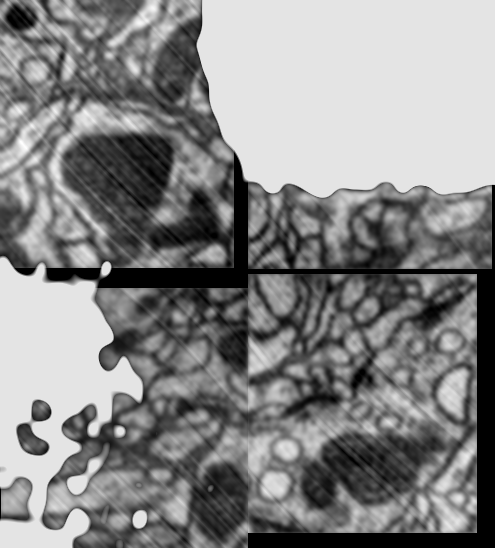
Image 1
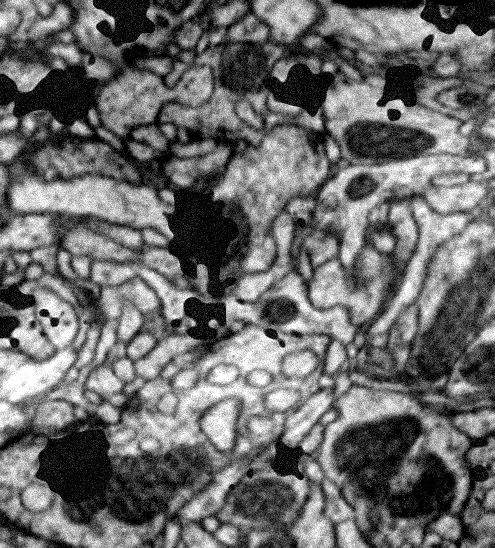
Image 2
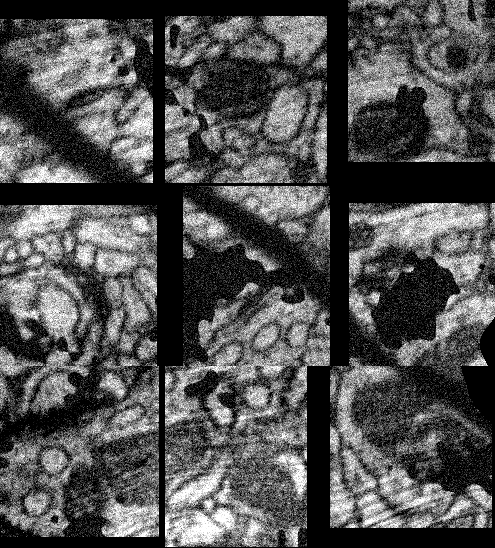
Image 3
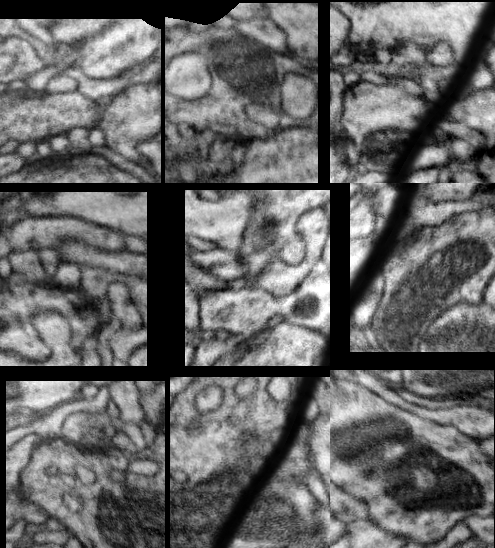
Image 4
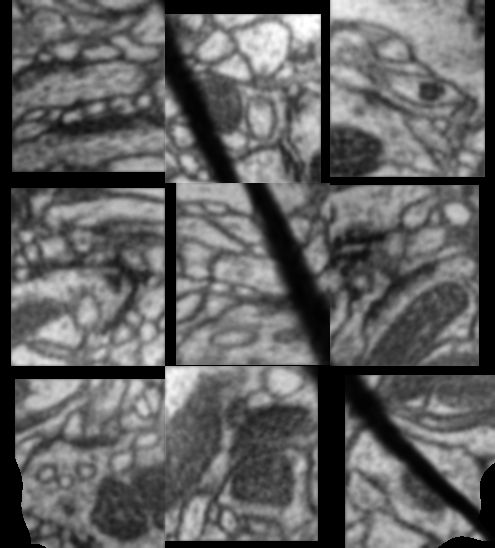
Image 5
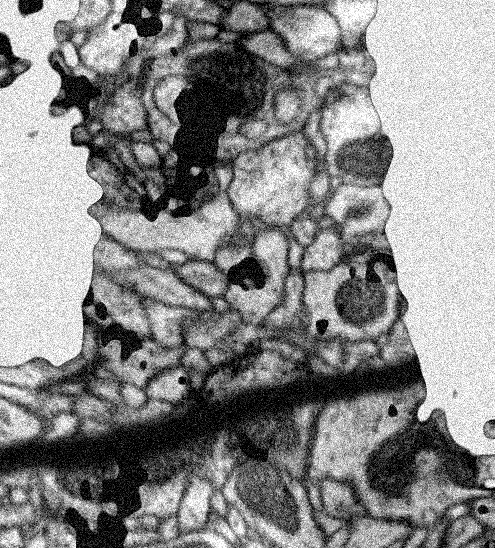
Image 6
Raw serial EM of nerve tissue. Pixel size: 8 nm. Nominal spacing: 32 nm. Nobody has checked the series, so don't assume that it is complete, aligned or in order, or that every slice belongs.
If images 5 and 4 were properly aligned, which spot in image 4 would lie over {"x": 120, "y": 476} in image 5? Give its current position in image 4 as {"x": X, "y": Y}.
{"x": 117, "y": 491}

